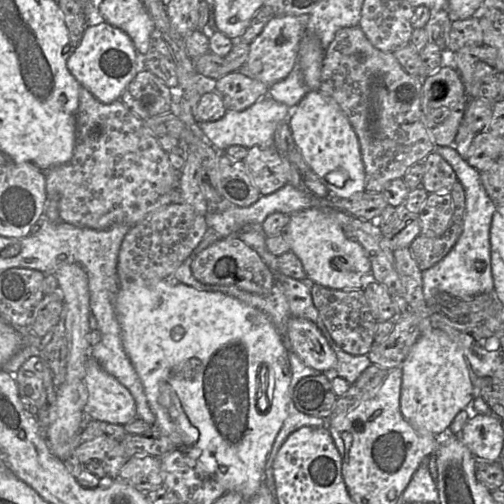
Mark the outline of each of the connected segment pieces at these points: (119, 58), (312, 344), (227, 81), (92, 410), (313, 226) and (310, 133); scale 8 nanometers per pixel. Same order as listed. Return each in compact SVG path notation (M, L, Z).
M107 22L89 24L79 45L66 62L69 72L79 84L104 104L120 100L128 84L137 74L137 51L130 37Z
M291 316L287 322L288 351L294 352L308 367L319 372L333 372L337 356L315 323Z
M238 71L225 74L215 84L215 92L220 95L227 111L245 110L258 99L269 96L268 88L266 84Z
M92 357L86 365L85 385L88 391L88 400L84 408L87 418L122 426L137 418L136 403L130 391Z
M308 208L289 215L283 232L288 237L290 251L301 261L310 284L337 289L363 289L371 279L371 265L359 242L349 240L343 228L318 208Z
M319 90L308 91L299 104L289 112L289 126L294 142L310 170L319 178L326 179L325 185L331 198L350 199L365 191L365 168L358 137L334 99L323 95Z

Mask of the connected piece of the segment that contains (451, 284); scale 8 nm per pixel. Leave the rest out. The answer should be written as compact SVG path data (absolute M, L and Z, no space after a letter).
M436 146L434 152L442 156L456 173L457 180L465 191L466 207L463 231L454 247L441 261L422 271L424 298L431 310L435 308L435 296L439 292L446 292L461 300L472 300L477 295L494 292L490 228L496 209L496 202L487 194L480 172L472 167L454 146Z

